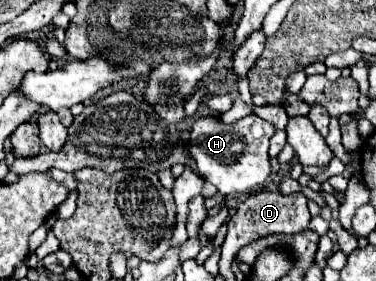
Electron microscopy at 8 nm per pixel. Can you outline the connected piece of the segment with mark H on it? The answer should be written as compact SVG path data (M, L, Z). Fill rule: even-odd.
M250 114L232 124L218 122L214 118L200 118L194 124L194 160L206 182L212 182L220 194L244 194L248 190L264 186L272 174L268 146L276 132L274 124Z

